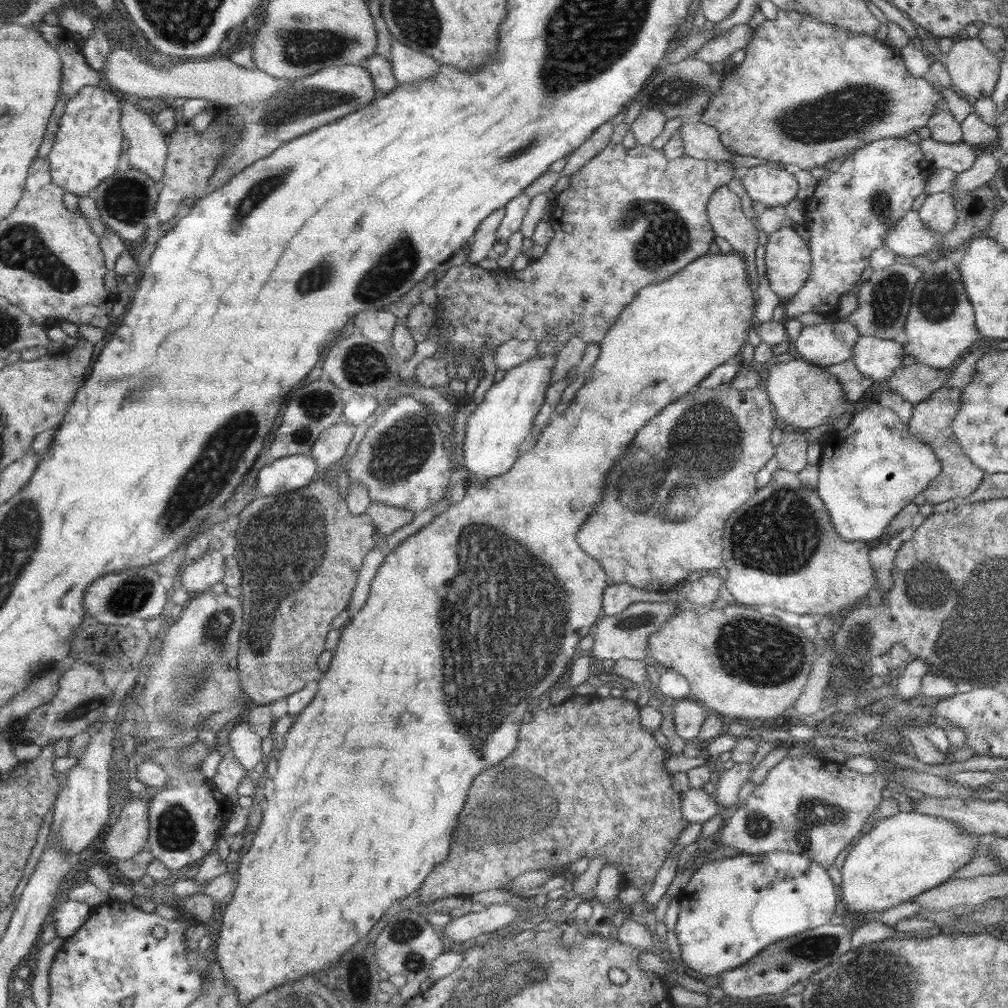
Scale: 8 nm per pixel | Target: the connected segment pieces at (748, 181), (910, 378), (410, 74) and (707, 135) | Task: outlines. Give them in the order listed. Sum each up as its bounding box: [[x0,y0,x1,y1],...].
[[741,165,799,209],[886,362,952,404],[390,37,440,83],[679,119,734,162]]

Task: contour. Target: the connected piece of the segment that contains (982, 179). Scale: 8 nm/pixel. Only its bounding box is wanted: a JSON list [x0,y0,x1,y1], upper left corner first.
[950,152,998,193]

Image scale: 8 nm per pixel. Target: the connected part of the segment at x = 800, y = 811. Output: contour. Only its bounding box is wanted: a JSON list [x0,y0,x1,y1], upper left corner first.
[720,755,974,869]

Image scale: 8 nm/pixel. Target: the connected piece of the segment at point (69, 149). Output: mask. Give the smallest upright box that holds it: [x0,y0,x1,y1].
[47,86,124,195]

